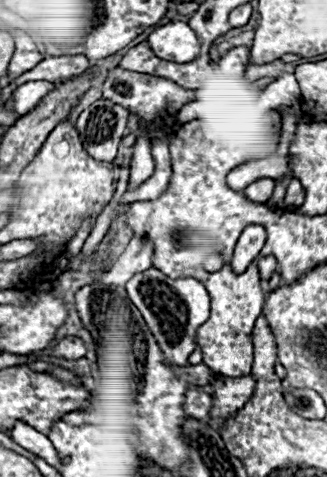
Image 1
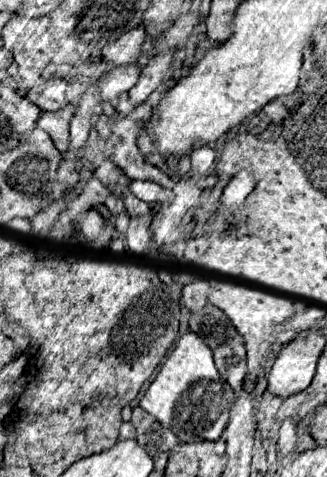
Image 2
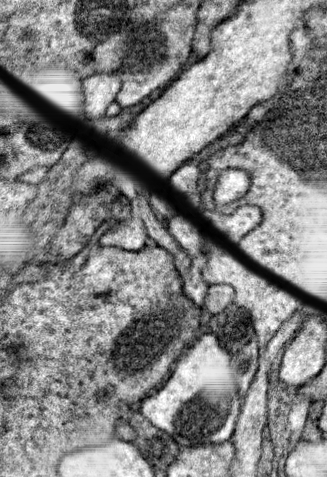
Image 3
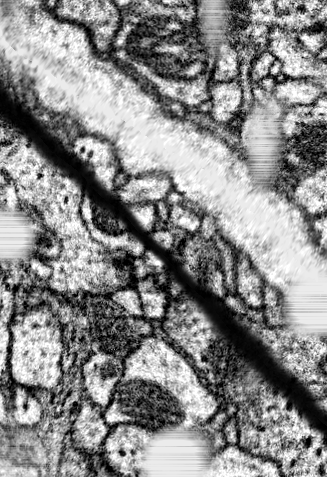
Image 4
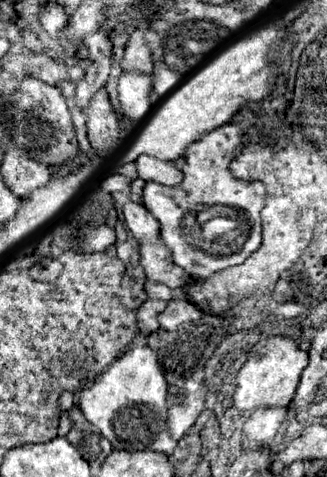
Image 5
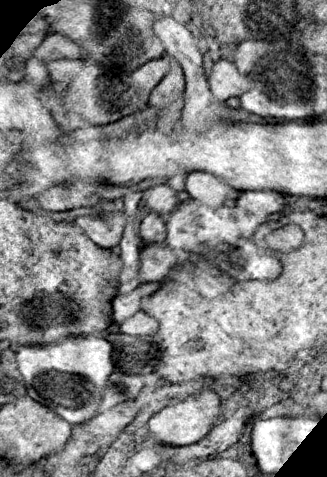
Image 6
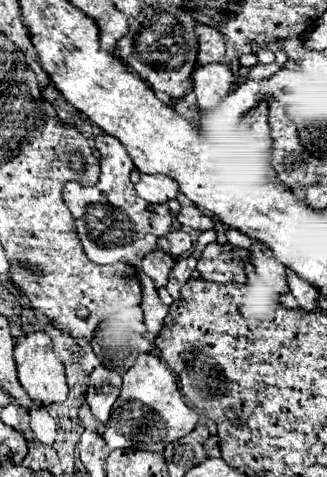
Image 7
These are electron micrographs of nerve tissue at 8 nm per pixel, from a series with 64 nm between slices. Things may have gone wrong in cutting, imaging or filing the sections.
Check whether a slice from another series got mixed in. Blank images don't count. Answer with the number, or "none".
1

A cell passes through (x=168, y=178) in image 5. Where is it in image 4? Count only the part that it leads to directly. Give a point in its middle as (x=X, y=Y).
(x=152, y=189)

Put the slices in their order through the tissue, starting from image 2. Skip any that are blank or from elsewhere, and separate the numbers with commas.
2, 3, 6, 7, 4, 5

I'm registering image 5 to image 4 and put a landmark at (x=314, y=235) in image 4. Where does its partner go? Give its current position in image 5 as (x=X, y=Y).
(x=18, y=213)

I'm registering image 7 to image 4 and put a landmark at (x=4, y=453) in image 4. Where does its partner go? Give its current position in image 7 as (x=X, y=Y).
(x=20, y=460)

